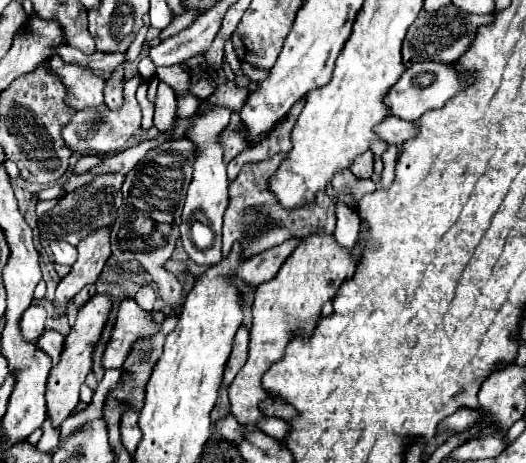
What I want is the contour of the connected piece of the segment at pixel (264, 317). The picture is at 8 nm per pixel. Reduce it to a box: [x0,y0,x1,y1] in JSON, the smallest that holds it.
[229,234,355,430]

